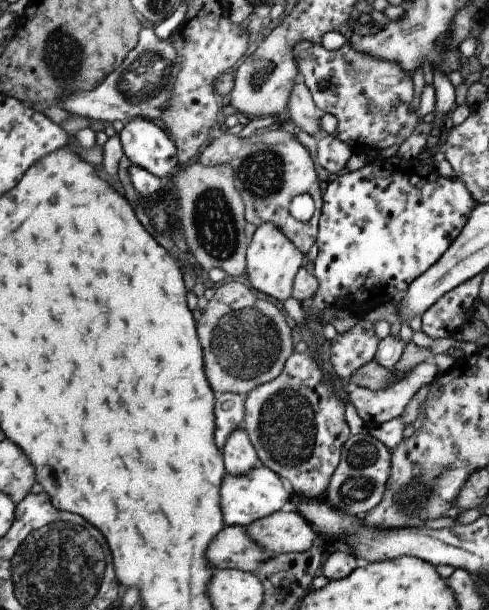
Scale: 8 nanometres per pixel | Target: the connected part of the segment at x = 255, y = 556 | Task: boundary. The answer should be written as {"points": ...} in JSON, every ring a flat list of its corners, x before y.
{"points":[[225,526,219,535,215,535,215,539,211,539,211,545,205,553,207,561,213,567,242,570,252,574,272,556,247,535,245,526]]}

